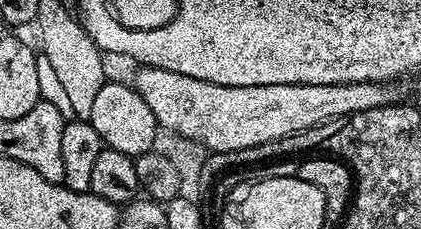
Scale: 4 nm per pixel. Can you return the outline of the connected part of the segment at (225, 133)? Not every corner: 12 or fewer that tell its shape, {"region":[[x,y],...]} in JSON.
{"region":[[138,66],[159,126],[219,154],[389,106],[389,85],[225,86]]}

